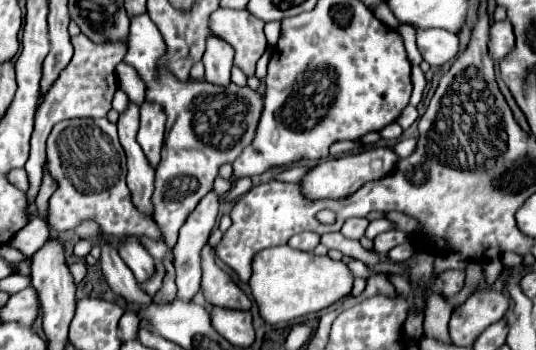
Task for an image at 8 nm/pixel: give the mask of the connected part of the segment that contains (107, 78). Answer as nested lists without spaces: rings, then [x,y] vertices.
[[[79,33],[77,37],[71,37],[71,43],[75,47],[75,55],[71,63],[67,65],[65,71],[61,71],[59,79],[53,83],[49,89],[43,105],[37,111],[35,117],[35,129],[31,137],[31,157],[25,165],[25,171],[29,175],[29,213],[31,217],[37,213],[35,209],[35,197],[43,179],[43,165],[45,165],[45,141],[51,131],[51,127],[63,119],[75,119],[75,117],[105,117],[111,111],[111,101],[117,91],[117,77],[115,77],[115,67],[123,61],[127,53],[127,45],[121,41],[103,41],[103,43],[93,43],[89,37]]]

